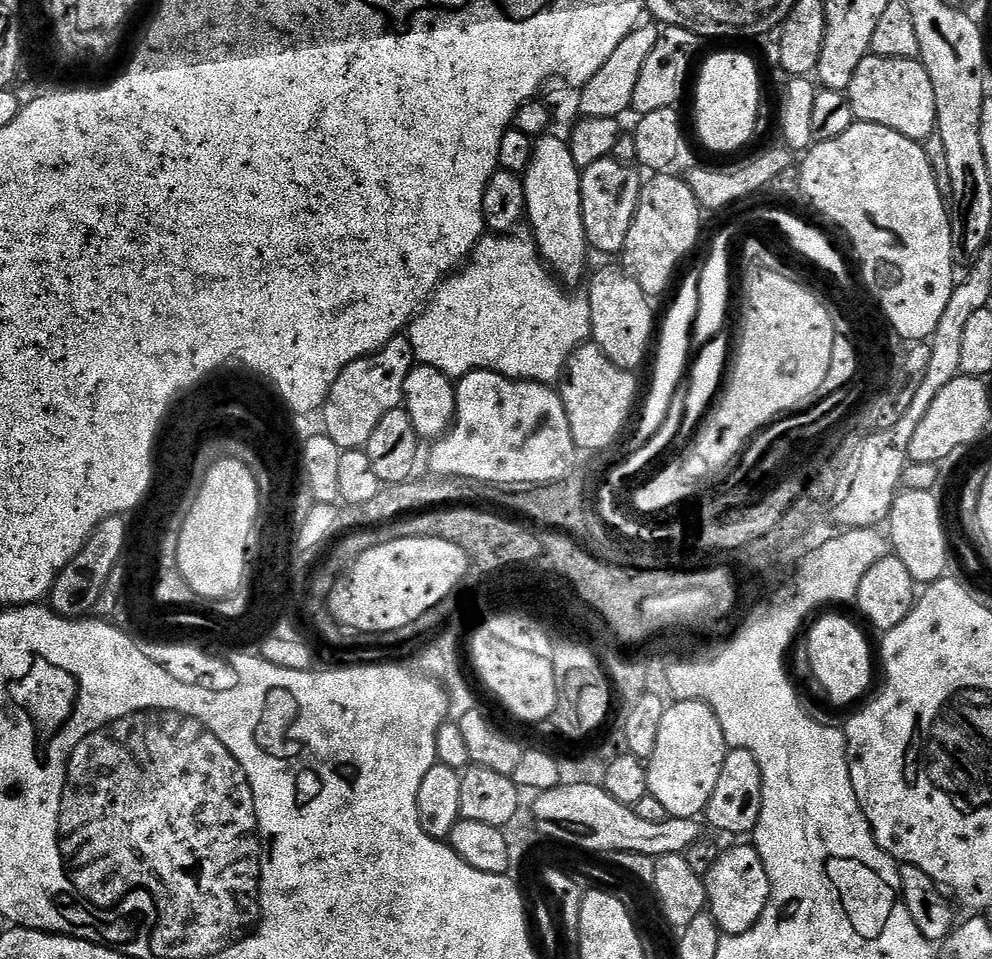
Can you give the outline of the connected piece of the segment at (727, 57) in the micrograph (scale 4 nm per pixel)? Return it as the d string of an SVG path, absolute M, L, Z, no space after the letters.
M716 52L705 58L701 68L699 65L694 88L695 84L696 132L701 142L712 152L736 152L743 144L750 143L760 120L760 72L755 62L744 52Z

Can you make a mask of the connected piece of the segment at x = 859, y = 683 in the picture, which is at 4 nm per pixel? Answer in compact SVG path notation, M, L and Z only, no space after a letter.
M824 616L820 621L817 622L816 625L813 626L812 629L809 627L807 629L808 632L808 664L812 667L812 676L814 679L820 683L820 688L825 692L826 695L829 696L830 699L833 700L836 704L852 704L856 699L859 698L860 695L863 694L864 691L867 690L868 687L872 684L872 656L874 660L874 648L868 645L868 640L864 637L864 632L859 628L858 625L855 624L852 620L847 620L844 616Z

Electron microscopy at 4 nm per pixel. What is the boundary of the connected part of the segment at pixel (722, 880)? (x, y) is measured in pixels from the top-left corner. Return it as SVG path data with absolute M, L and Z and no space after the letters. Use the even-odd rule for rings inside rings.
M740 842L737 848L721 851L714 870L703 877L704 888L708 892L707 907L721 931L737 936L750 930L762 918L772 893L770 878L758 850L748 842ZM745 843L745 844L744 844Z

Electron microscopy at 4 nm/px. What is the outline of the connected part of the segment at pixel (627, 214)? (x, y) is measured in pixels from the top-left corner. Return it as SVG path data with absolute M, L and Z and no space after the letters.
M611 158L594 162L580 173L582 190L582 218L586 226L586 238L593 249L600 252L623 253L626 234L634 222L638 210L638 198L642 187L642 176L631 164L623 164Z

